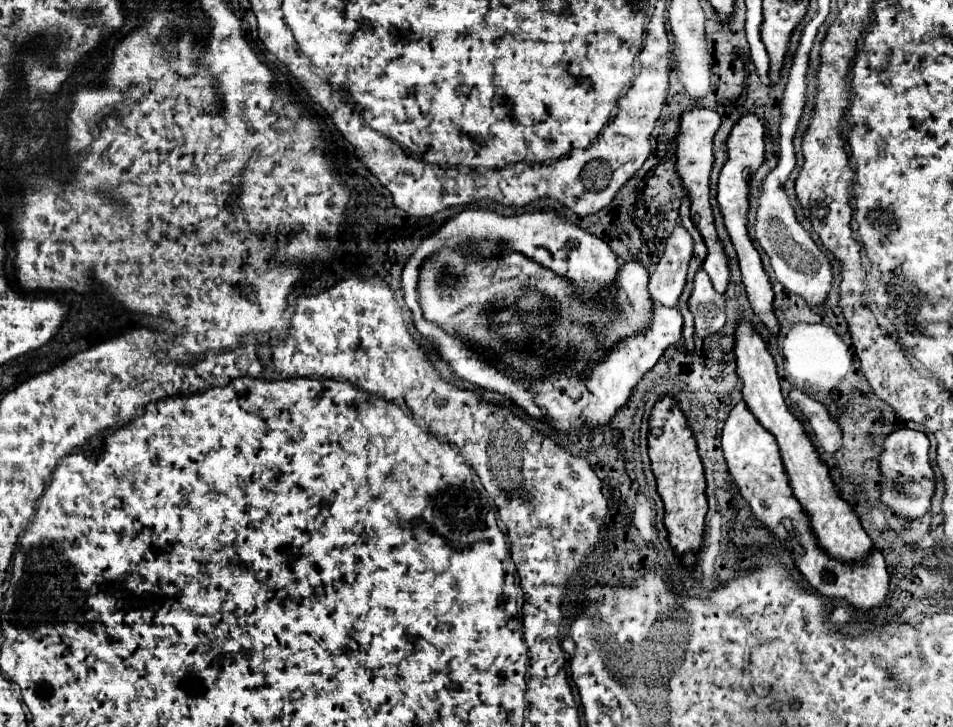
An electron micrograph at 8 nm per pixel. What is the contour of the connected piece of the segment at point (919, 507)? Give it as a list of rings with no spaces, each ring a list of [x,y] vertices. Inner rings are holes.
[[[902,427],[902,429],[886,435],[884,447],[880,451],[880,477],[882,477],[880,503],[884,503],[896,517],[902,517],[906,521],[920,519],[930,511],[930,499],[934,495],[936,479],[934,479],[934,471],[930,467],[928,449],[930,449],[930,443],[924,433]],[[898,477],[904,481],[902,491],[894,489],[894,481]]]

